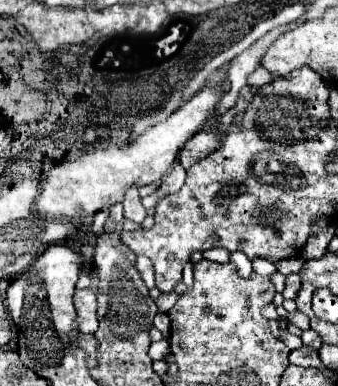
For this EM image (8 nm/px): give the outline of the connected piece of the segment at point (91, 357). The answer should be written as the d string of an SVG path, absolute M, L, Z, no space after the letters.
M79 335L79 341L77 341L81 347L85 347L87 351L87 365L89 367L97 367L97 339L95 335Z

